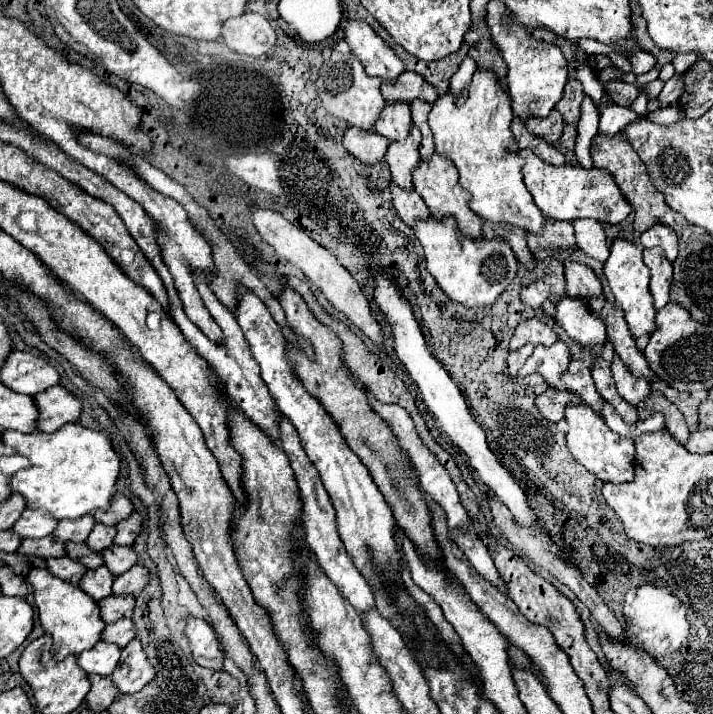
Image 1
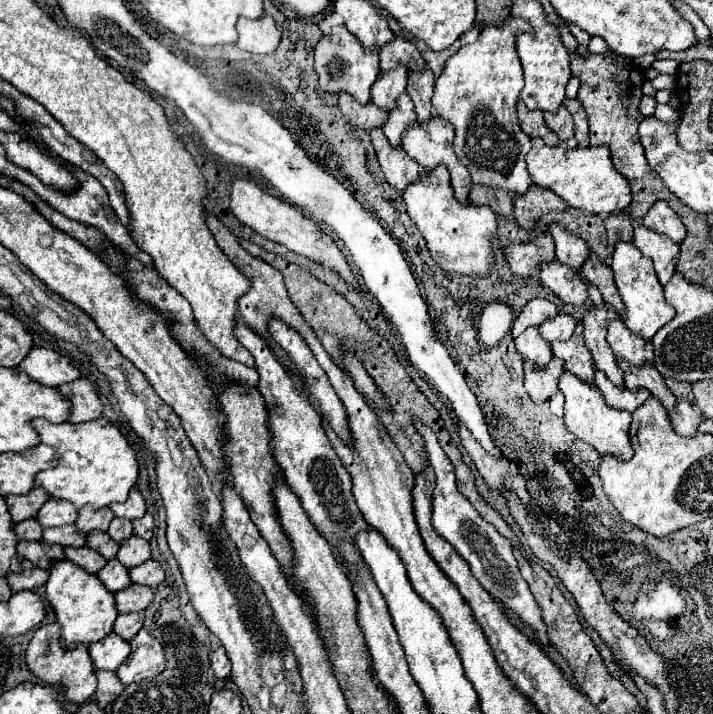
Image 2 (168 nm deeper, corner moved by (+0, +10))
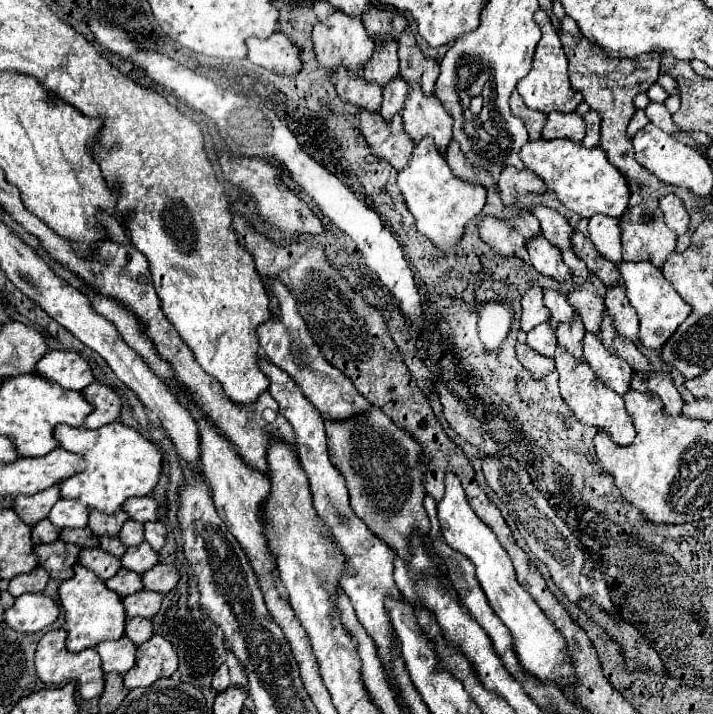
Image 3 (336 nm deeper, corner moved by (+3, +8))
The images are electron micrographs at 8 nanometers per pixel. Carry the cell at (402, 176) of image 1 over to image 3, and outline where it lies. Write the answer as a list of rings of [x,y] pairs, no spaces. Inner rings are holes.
[[[396,78],[388,86],[384,86],[384,100],[382,100],[380,116],[388,122],[396,114],[400,114],[404,108],[406,96],[408,96],[408,84],[402,78]]]

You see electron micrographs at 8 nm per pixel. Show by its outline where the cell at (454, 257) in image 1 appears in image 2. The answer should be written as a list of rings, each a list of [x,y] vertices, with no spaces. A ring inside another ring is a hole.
[[[437,166],[431,172],[421,172],[403,192],[407,212],[423,234],[431,258],[453,274],[477,274],[487,276],[493,266],[491,244],[497,240],[497,216],[487,206],[475,206],[473,202],[459,202],[455,198],[451,178],[445,166]]]

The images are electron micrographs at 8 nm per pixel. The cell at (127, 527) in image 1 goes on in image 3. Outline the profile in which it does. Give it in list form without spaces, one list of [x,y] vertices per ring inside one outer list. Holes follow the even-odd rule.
[[[146,522],[144,524],[144,538],[146,538],[146,542],[158,552],[160,548],[162,548],[162,544],[164,544],[164,534],[166,534],[166,530],[164,530],[164,526],[160,524],[160,522]]]

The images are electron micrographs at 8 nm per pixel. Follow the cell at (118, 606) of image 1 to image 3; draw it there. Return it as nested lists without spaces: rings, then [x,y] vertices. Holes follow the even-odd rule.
[[[140,590],[134,594],[128,594],[126,598],[122,598],[126,616],[142,616],[142,618],[152,618],[162,604],[162,594],[160,592],[148,592],[148,590]]]

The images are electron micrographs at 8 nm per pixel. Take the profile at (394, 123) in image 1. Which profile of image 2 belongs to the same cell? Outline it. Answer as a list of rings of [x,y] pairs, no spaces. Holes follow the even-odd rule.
[[[397,66],[389,72],[381,72],[379,80],[375,80],[375,84],[371,86],[371,100],[373,104],[377,104],[383,110],[391,110],[395,106],[395,100],[399,94],[405,92],[405,84],[407,84],[407,68],[405,66]]]

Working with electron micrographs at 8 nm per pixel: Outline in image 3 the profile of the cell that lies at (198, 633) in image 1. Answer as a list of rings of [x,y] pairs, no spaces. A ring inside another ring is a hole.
[[[222,664],[222,666],[216,670],[214,678],[212,678],[212,688],[214,688],[216,692],[222,692],[222,690],[226,690],[228,686],[230,686],[230,670],[228,670],[226,664]]]

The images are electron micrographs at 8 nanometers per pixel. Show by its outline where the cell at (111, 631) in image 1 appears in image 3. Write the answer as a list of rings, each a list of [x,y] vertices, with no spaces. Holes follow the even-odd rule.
[[[130,618],[126,620],[126,628],[124,634],[134,642],[134,644],[142,644],[152,636],[152,624],[148,618]]]

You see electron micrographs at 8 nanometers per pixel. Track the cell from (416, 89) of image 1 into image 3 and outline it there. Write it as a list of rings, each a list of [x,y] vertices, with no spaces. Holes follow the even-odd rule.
[[[370,6],[370,10],[362,16],[364,28],[368,30],[368,36],[374,42],[386,42],[388,38],[400,40],[404,28],[408,26],[406,18],[398,12],[390,10],[380,10],[376,6]]]

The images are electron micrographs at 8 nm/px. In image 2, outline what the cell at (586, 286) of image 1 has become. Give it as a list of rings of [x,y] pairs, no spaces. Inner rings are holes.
[[[553,222],[549,226],[549,234],[555,240],[555,256],[557,256],[557,260],[561,264],[571,266],[575,272],[579,272],[579,268],[583,266],[583,262],[587,258],[587,252],[589,252],[587,244],[579,236],[571,234],[565,226],[561,226],[557,222]]]

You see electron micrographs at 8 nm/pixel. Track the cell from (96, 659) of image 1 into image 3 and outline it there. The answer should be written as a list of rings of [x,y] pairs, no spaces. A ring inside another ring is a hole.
[[[120,638],[116,642],[100,642],[100,646],[96,646],[96,652],[100,654],[102,660],[102,670],[108,672],[116,672],[116,674],[124,674],[134,666],[134,658],[136,658],[136,644],[130,642],[130,638]]]

